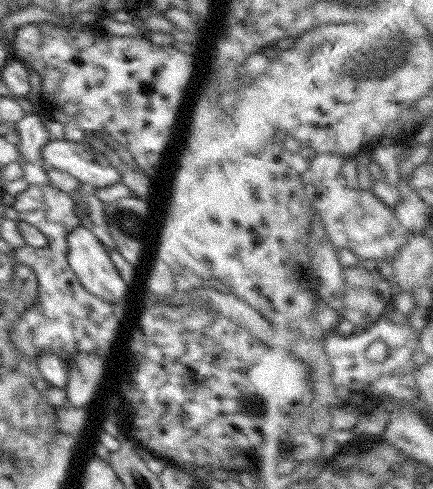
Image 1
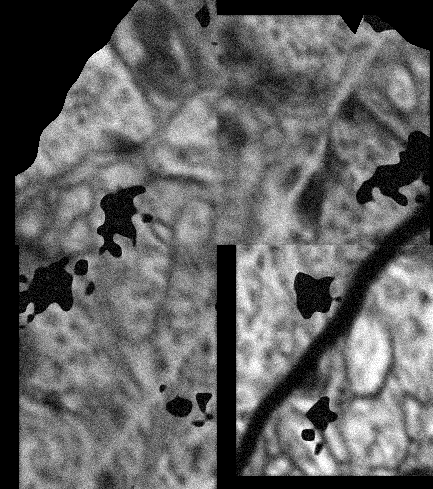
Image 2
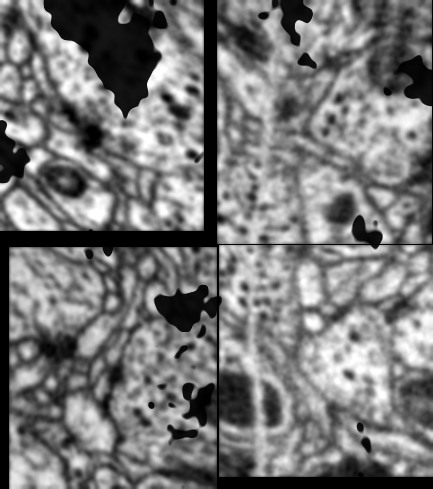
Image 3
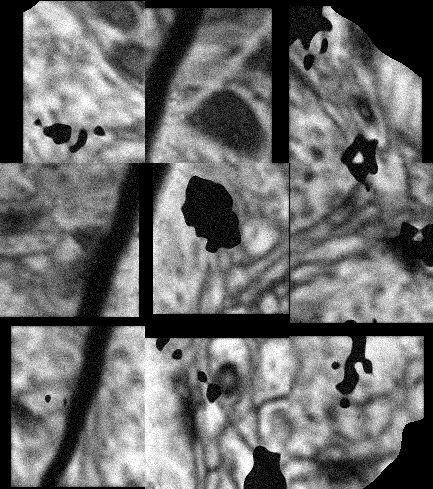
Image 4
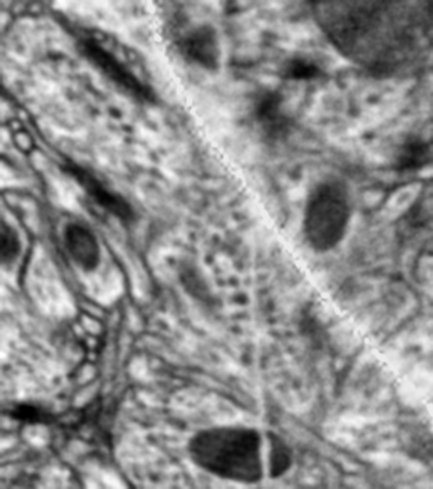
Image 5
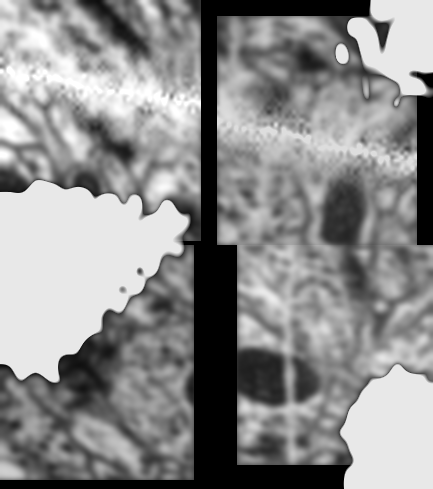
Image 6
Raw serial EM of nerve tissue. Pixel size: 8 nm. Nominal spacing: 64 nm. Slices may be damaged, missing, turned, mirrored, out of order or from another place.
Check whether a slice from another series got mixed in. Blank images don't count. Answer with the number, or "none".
none

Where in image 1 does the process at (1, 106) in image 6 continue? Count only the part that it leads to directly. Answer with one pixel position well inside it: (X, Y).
(78, 159)

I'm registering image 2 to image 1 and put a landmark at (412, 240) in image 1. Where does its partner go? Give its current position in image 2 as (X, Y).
(94, 189)

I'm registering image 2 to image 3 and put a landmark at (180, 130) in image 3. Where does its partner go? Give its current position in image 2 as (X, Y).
(208, 434)

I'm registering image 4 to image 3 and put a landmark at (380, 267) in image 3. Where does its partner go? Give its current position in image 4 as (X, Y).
(93, 165)

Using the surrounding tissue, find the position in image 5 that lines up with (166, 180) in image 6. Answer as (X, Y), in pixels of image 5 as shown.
(168, 241)

